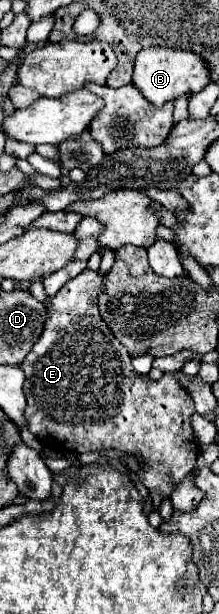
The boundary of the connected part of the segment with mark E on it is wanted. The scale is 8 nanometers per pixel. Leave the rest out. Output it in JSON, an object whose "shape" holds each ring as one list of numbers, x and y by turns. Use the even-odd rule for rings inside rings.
{"shape":[[86,268,50,298,50,314,44,332,34,344,32,352,20,364,26,372,26,428,38,440,46,438,46,442,56,444,66,452,82,454,94,450,118,450,124,454,140,454,138,480,150,490,154,510,160,510,162,502,172,492,172,482,180,482,192,472,196,464,198,444,190,426,194,402,184,392,184,388,180,388,172,372,164,374,160,380,152,380,150,376,140,376,134,372,126,348,112,336,110,328,100,316,100,310,96,308,96,296,100,296,104,290,104,280,106,274]]}

